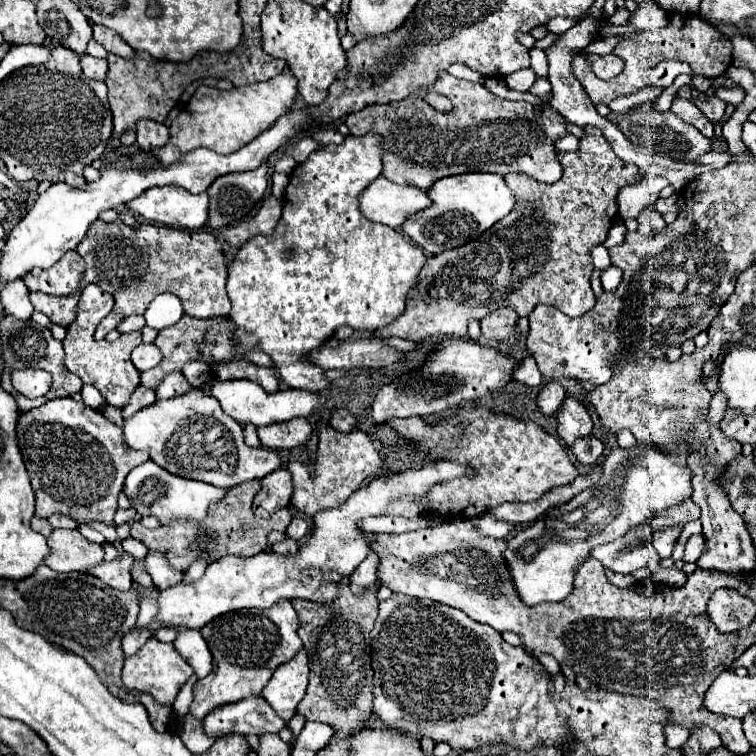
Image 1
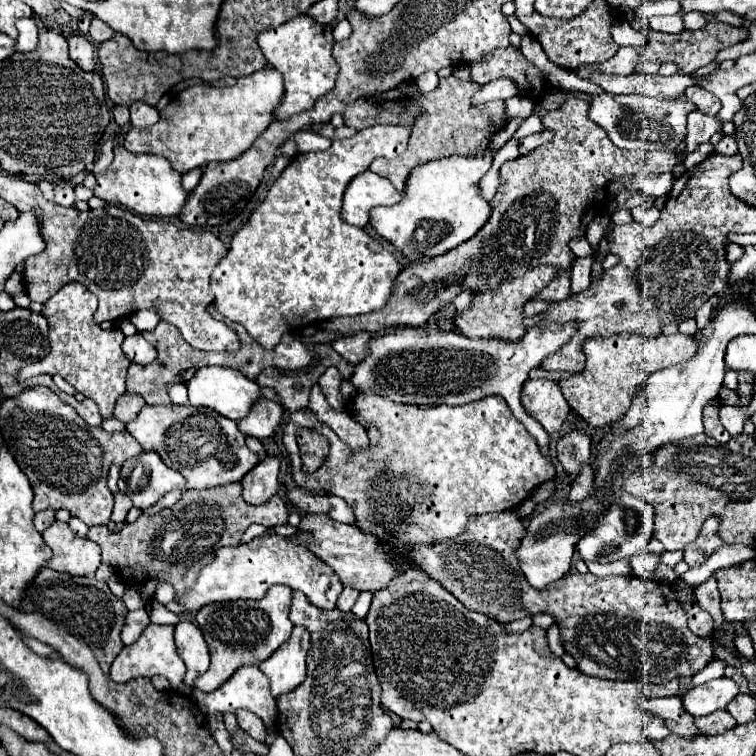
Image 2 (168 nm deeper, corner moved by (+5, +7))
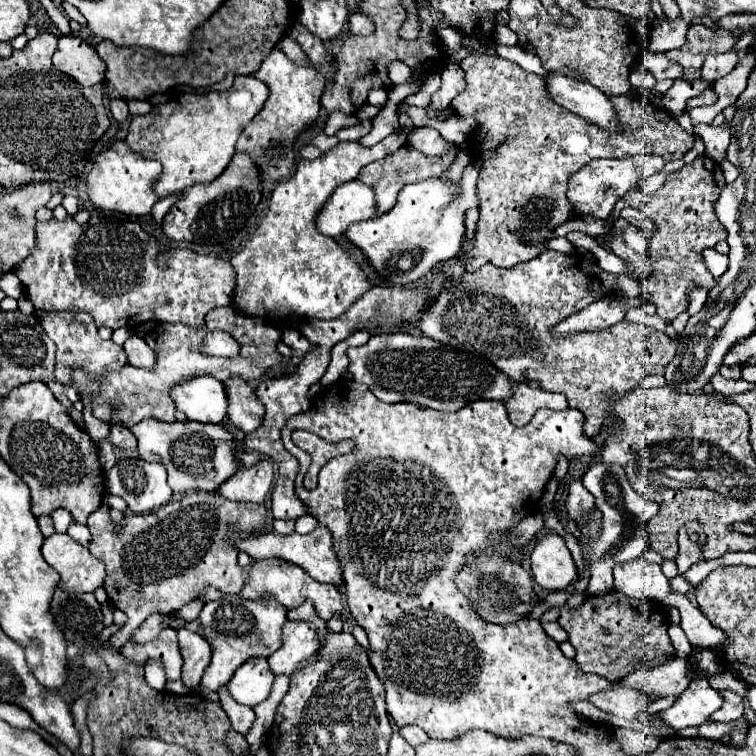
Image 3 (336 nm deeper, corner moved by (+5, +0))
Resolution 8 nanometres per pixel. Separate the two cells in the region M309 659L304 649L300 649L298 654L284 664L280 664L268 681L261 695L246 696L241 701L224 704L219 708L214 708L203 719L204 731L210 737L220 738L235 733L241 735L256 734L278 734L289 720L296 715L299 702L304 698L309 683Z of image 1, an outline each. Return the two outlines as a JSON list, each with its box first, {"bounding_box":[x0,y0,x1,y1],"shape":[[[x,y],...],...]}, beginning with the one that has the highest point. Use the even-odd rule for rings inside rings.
[{"bounding_box":[261,649,309,723],"shape":[[[304,649],[284,664],[280,664],[261,692],[278,716],[288,723],[296,715],[309,683],[309,659]]]},{"bounding_box":[203,695,286,738],"shape":[[[261,695],[246,696],[239,702],[214,708],[203,719],[206,734],[216,738],[235,733],[256,734],[257,737],[278,734],[286,724]]]}]

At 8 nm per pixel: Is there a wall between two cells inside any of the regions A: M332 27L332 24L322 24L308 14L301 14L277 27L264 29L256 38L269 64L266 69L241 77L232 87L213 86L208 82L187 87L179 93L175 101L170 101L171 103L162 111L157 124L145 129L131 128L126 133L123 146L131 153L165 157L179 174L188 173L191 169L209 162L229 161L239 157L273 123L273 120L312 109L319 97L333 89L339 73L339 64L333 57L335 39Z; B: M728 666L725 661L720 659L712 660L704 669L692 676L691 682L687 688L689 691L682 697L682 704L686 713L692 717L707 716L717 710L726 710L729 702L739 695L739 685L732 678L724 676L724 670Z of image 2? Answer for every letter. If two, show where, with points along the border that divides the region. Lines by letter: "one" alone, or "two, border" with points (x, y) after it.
A: two, border (269, 65), (278, 70), (284, 81), (284, 94), (274, 111), (275, 119)
B: two, border (723, 676), (712, 678), (689, 689)

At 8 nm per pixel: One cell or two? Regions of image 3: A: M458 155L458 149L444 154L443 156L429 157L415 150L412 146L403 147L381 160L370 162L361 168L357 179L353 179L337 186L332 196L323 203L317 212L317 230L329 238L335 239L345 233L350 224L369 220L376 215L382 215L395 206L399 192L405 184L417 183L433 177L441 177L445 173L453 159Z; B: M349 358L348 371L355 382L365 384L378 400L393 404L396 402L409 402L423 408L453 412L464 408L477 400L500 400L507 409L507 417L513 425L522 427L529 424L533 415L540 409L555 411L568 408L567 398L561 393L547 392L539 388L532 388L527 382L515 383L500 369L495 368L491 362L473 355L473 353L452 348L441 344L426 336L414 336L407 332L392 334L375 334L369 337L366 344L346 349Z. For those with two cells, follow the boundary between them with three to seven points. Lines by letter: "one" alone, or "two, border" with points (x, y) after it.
A: two, border (357, 179), (360, 179), (372, 189), (375, 195), (376, 214)
B: two, border (515, 383), (511, 388), (511, 394), (508, 398), (501, 400)

